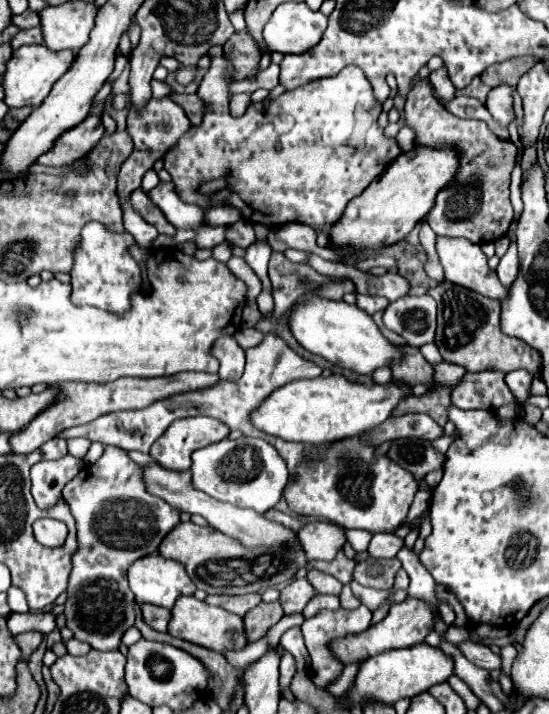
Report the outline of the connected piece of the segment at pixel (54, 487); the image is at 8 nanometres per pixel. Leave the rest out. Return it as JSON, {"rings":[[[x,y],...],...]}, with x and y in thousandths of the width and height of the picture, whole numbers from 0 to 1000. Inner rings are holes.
{"rings":[[[128,637],[102,646],[73,646],[58,654],[58,696],[73,713],[95,710],[117,679],[135,671],[153,654],[149,643],[135,643]]]}

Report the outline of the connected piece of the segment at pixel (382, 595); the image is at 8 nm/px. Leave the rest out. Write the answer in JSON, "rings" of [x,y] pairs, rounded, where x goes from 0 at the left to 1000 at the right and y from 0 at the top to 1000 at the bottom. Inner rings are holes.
{"rings":[[[641,814],[638,822],[641,822],[641,831],[648,833],[648,839],[656,839],[656,845],[663,845],[674,856],[681,856],[685,850],[692,850],[699,845],[699,839],[707,836],[707,828],[689,828],[689,825],[659,822],[648,814]]]}

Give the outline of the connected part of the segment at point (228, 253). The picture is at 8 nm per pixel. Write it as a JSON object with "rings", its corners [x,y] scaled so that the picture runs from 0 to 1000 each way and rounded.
{"rings":[[[404,338],[401,343],[393,343],[386,349],[386,360],[397,366],[415,366],[423,360],[423,340],[419,338]]]}

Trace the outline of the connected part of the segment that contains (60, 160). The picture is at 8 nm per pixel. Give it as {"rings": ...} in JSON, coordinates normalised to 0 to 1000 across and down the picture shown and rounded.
{"rings":[[[160,161],[149,172],[131,178],[124,186],[106,192],[98,206],[69,220],[73,231],[91,231],[91,234],[113,234],[142,225],[175,203],[189,189],[189,175],[182,161]]]}

